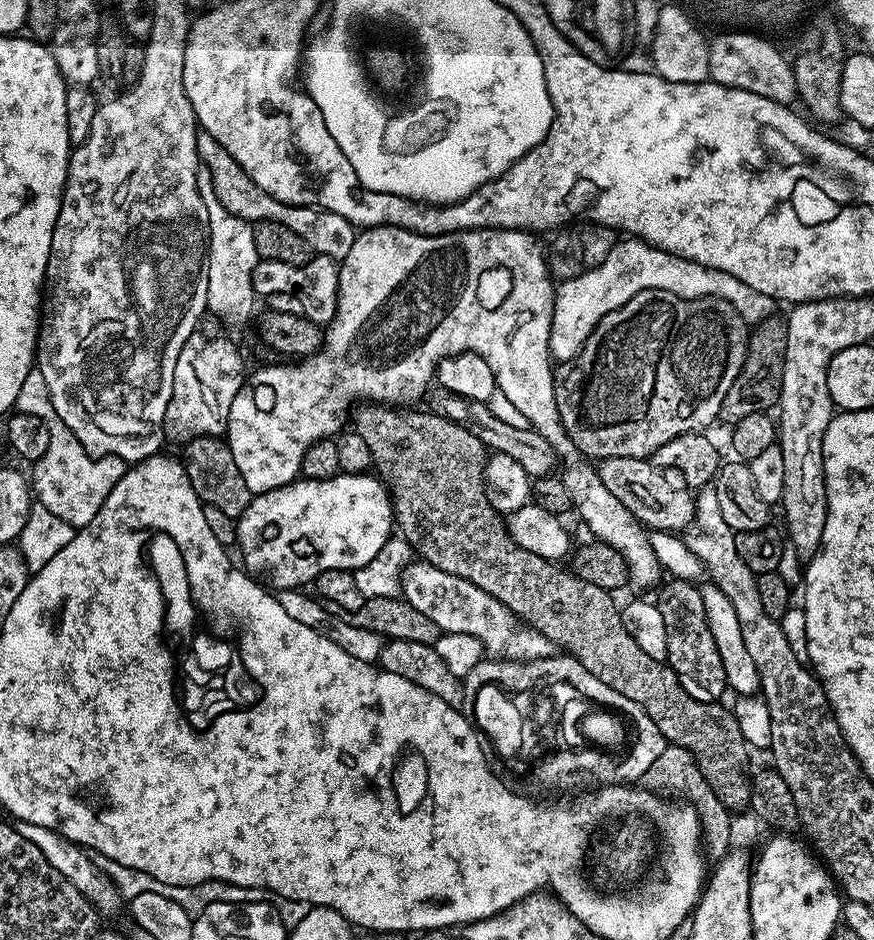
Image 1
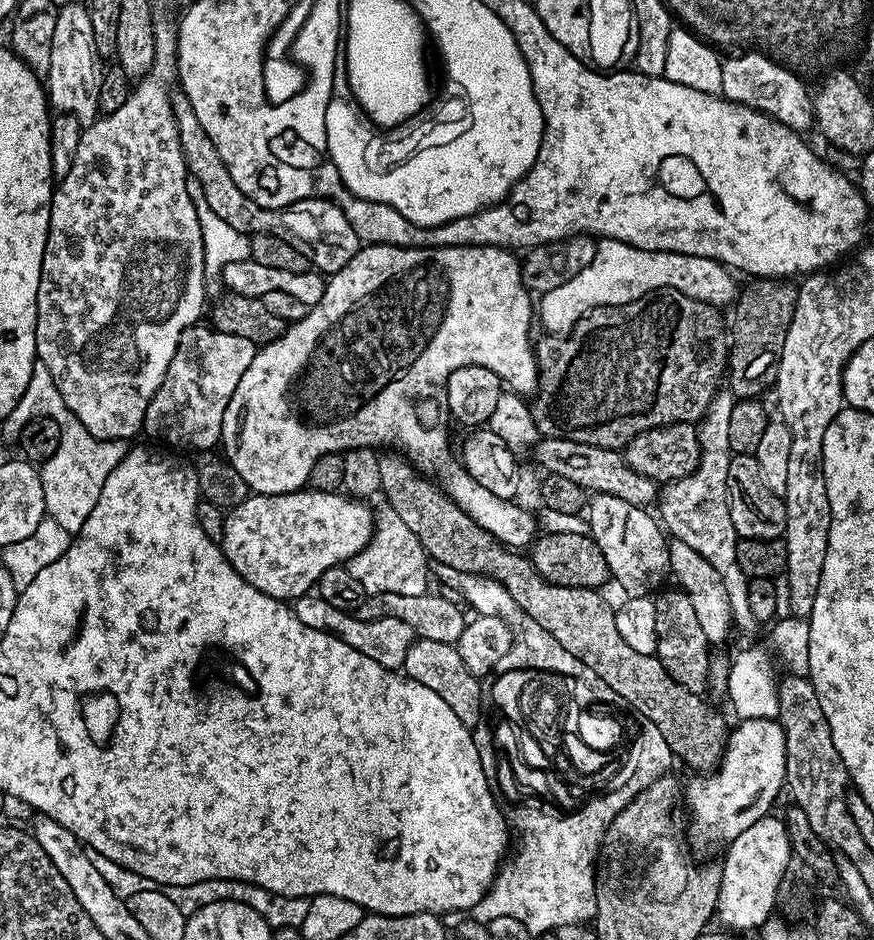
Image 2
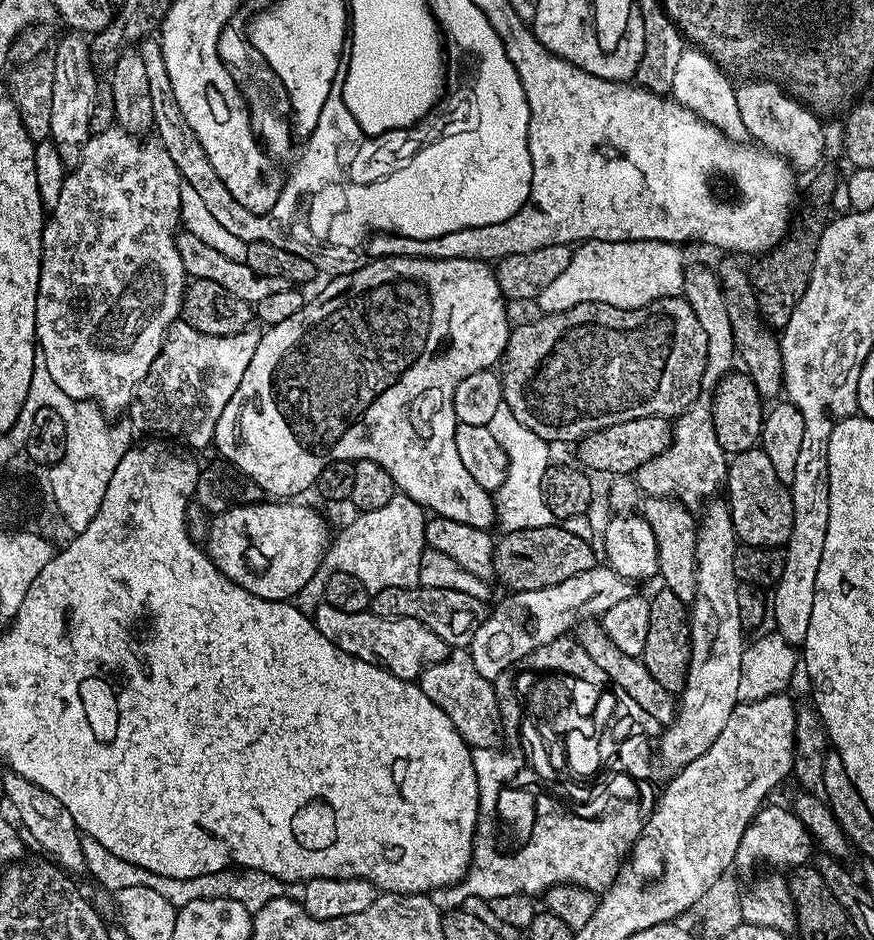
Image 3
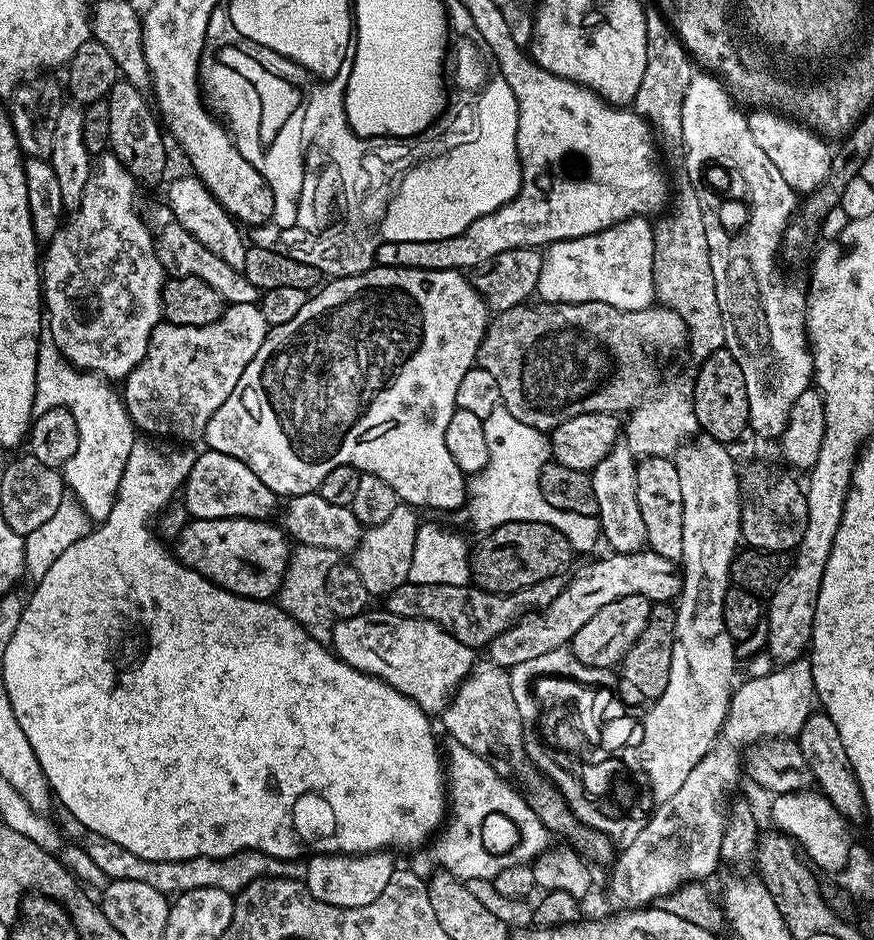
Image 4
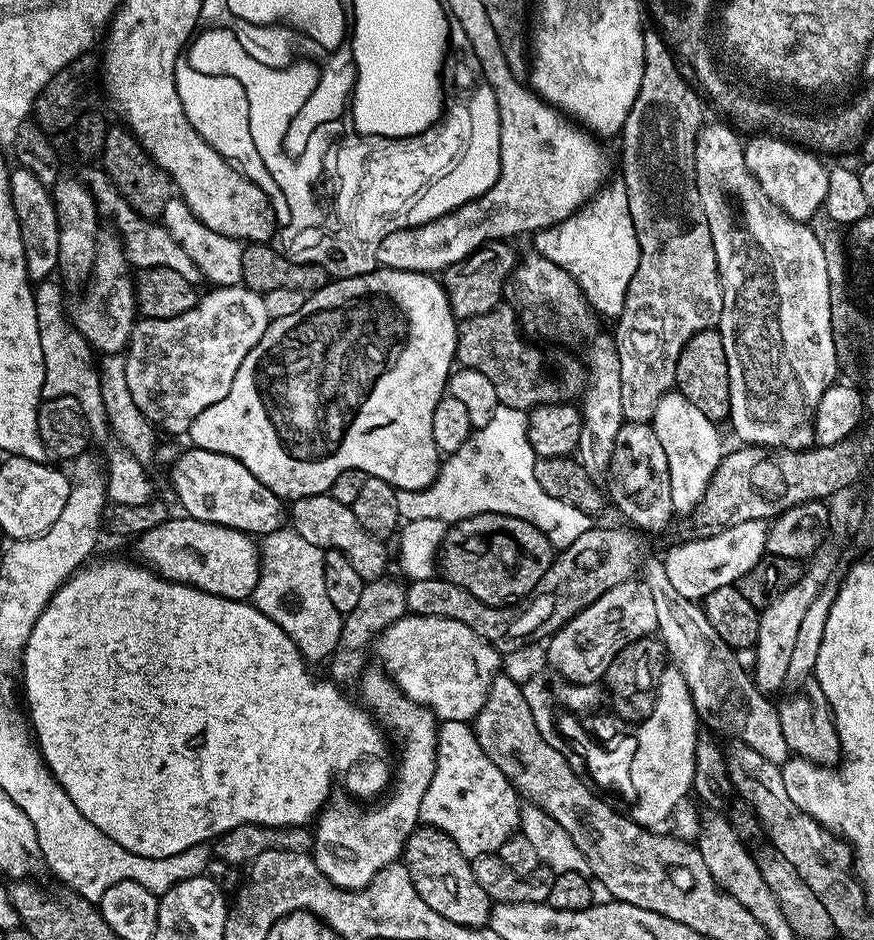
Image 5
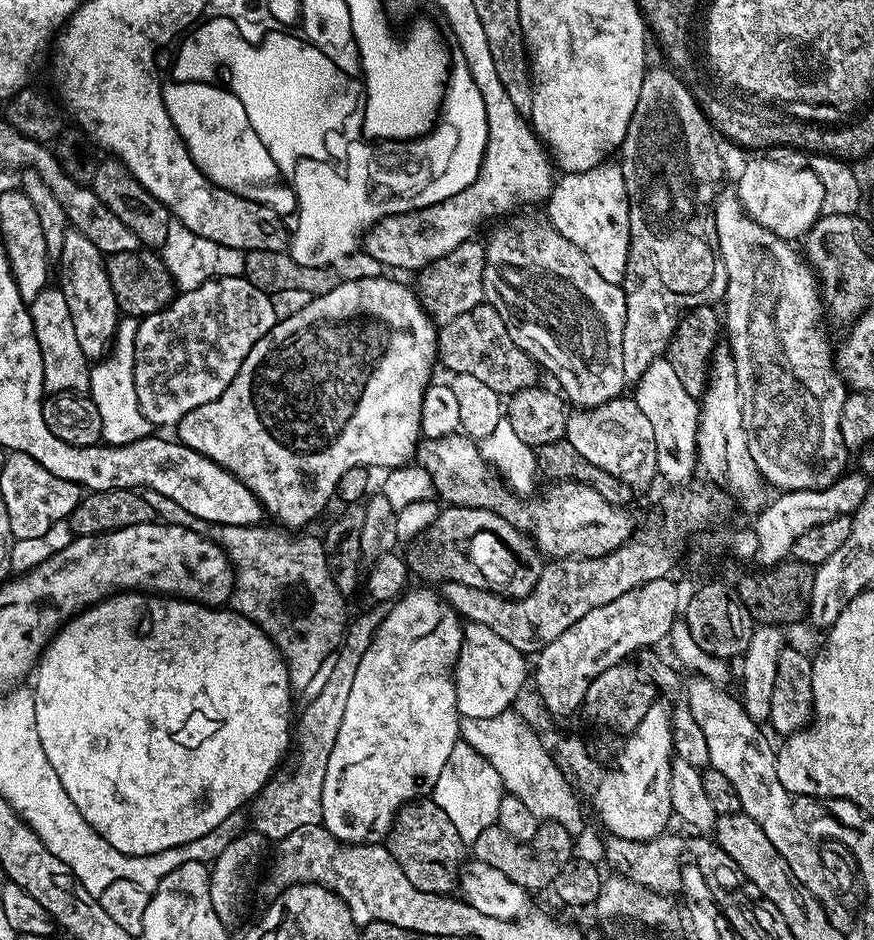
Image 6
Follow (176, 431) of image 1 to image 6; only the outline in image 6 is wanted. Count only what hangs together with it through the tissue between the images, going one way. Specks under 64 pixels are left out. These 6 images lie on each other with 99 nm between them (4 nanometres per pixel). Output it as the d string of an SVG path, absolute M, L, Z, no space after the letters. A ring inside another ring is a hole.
M243 276L218 278L202 282L202 286L181 291L173 296L161 312L143 317L136 328L136 337L130 346L134 390L137 391L141 414L154 426L179 425L190 410L214 402L234 382L246 354L276 325L269 293L258 290Z

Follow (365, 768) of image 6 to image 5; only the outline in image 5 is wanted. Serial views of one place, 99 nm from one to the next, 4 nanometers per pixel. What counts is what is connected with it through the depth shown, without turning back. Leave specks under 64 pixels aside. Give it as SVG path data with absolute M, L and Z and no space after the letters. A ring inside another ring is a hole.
M367 671L361 677L360 700L381 729L389 737L394 736L400 744L400 762L396 764L390 791L379 802L369 803L372 805L365 812L356 812L353 816L350 801L333 799L314 824L314 859L318 870L333 886L343 888L345 892L360 891L382 869L403 857L410 834L421 823L422 798L426 798L426 790L430 790L430 778L434 778L437 758L439 727L436 717L428 708L405 698L404 693L383 671L375 671Z

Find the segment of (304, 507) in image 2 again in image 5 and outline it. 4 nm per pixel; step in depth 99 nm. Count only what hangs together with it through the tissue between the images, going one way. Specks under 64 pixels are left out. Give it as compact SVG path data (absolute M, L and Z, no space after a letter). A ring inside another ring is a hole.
M187 514L173 515L154 530L135 537L136 552L158 576L189 584L206 594L231 600L248 600L260 577L260 549L247 532L221 524L195 520ZM144 559L144 560L143 560Z

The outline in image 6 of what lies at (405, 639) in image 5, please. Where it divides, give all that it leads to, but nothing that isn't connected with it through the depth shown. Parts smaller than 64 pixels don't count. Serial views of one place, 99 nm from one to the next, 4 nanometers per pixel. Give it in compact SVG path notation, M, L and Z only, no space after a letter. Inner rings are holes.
M481 624L463 625L463 644L460 656L454 667L454 681L457 692L457 710L463 718L494 718L509 711L515 702L515 696L526 688L530 680L530 664L527 664L525 653L519 652L506 638L494 634L490 626Z

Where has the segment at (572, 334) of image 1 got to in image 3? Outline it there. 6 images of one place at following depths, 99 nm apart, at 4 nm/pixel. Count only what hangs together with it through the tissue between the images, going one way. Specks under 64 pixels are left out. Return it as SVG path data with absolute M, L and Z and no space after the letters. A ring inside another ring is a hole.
M585 240L573 251L570 258L570 266L566 266L566 270L562 270L562 274L558 274L558 278L554 278L554 282L550 282L550 286L546 286L546 290L542 290L542 294L536 297L534 304L541 309L541 313L549 312L565 312L574 306L578 306L582 302L602 302L610 306L618 306L619 308L637 308L638 306L646 306L650 302L654 302L658 298L666 298L667 296L679 296L684 290L684 277L686 275L686 267L684 268L684 256L681 245L667 244L666 242L654 242L653 240L623 240L622 242L606 242L605 240Z

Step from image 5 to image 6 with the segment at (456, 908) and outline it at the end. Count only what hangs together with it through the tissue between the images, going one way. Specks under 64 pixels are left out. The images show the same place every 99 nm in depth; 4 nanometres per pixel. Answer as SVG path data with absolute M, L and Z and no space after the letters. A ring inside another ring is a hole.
M431 798L413 800L396 813L396 821L386 837L386 847L398 866L402 866L402 874L406 874L418 890L448 894L457 887L466 860L466 842L458 838L458 830L450 823L450 818L446 818Z

